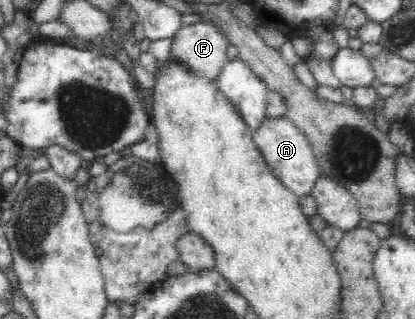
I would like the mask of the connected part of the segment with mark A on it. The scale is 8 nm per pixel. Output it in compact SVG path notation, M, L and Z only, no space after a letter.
M264 117L260 127L253 131L253 143L276 177L298 197L311 194L312 186L321 174L311 144L290 118Z

